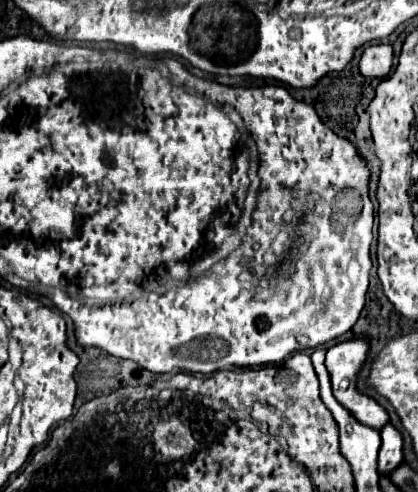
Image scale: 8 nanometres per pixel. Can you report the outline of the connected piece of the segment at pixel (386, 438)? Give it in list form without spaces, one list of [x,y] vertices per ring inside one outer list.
[[[388,422],[382,428],[382,448],[378,456],[378,470],[390,474],[402,462],[402,434]]]

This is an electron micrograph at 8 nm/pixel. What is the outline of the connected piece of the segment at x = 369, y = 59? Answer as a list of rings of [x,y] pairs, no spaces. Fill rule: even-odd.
[[[390,44],[368,46],[360,58],[360,72],[364,76],[386,78],[394,60],[394,50]]]

